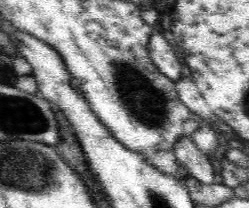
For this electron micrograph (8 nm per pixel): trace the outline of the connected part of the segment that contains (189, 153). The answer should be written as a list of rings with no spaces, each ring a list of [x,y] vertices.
[[[180,137],[174,145],[174,154],[189,171],[189,176],[194,177],[204,185],[214,184],[216,174],[211,161],[200,152],[191,137]]]

